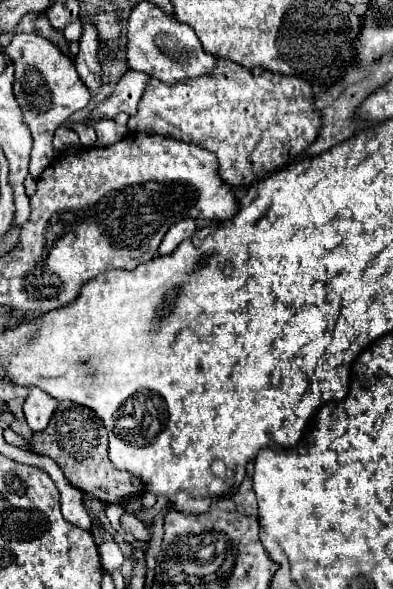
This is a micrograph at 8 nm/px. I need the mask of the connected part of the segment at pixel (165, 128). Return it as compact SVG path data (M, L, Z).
M218 59L216 69L208 77L188 79L176 85L166 85L158 79L152 79L148 89L144 89L142 101L138 103L138 113L128 121L128 127L130 131L136 129L158 133L164 137L182 139L184 143L206 147L218 155L220 177L230 187L248 187L256 179L262 179L268 173L292 163L294 157L304 153L304 149L316 141L316 133L320 129L320 111L314 107L314 91L308 81L272 73L262 67L254 67L250 71L228 59Z

